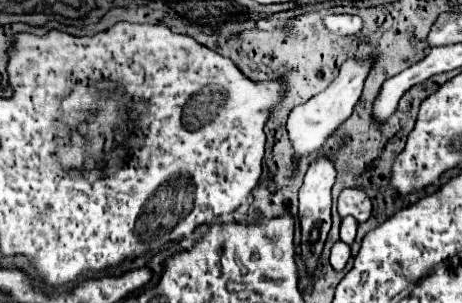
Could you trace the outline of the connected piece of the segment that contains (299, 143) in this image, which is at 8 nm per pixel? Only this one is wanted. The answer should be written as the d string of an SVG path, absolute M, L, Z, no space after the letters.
M348 57L340 67L338 77L332 81L332 85L326 91L318 93L310 101L298 105L290 113L286 129L290 133L290 141L292 141L292 147L296 151L296 157L318 151L324 145L324 141L348 119L348 115L352 113L354 105L358 103L358 99L362 95L362 85L364 85L364 79L368 77L370 69L372 69L372 63L368 63L368 59L360 61L356 57Z

